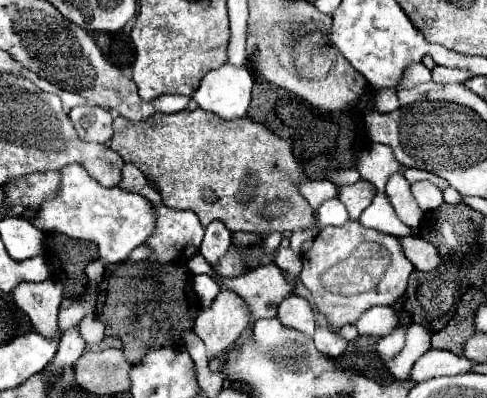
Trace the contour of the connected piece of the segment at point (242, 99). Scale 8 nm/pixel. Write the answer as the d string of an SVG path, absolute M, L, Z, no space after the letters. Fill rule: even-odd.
M222 65L204 75L194 101L222 119L246 117L254 77L248 67Z

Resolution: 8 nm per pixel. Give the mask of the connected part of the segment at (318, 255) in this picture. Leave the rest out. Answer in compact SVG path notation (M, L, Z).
M348 221L342 227L324 227L314 237L312 247L302 253L300 281L312 293L318 313L338 331L344 325L354 325L374 305L392 305L406 291L412 271L414 267L404 257L396 237Z

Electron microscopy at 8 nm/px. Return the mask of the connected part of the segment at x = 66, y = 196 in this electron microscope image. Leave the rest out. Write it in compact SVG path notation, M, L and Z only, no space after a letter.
M68 165L62 171L60 193L50 203L44 203L36 215L36 227L44 231L60 231L72 239L84 239L98 245L100 259L104 263L120 263L156 229L158 211L142 195L124 191L120 187L106 189L98 185L84 167Z

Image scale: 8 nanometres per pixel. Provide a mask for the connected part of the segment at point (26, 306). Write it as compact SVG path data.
M20 281L12 289L14 303L30 317L34 329L46 337L56 335L56 315L62 303L62 283Z

